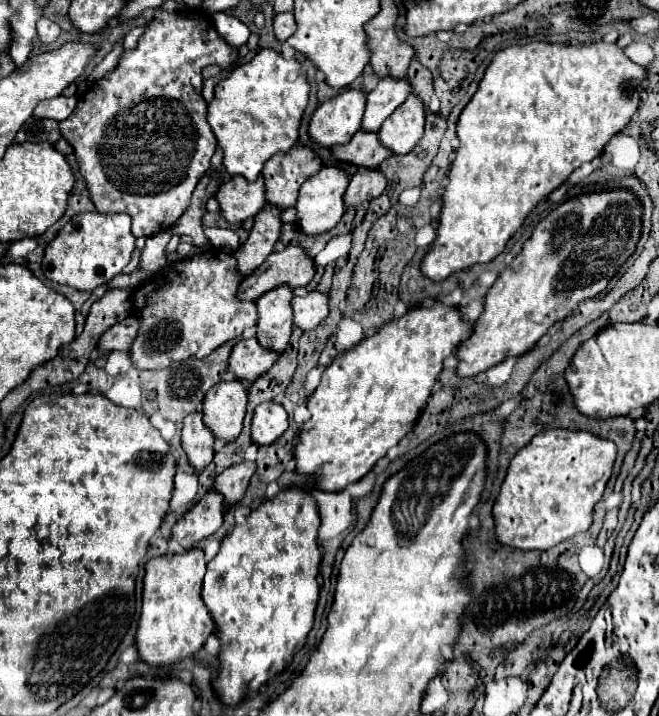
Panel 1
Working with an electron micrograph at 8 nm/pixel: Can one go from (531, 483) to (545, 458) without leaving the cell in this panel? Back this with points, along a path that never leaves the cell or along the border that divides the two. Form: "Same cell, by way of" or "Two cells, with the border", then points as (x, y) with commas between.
Same cell, by way of (539, 471)

